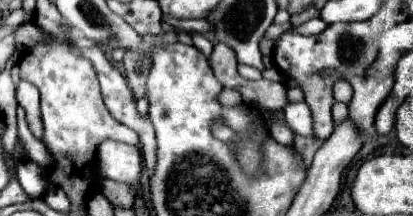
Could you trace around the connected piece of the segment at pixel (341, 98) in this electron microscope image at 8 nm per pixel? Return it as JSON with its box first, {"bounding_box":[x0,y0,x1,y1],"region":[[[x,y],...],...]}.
{"bounding_box":[334,82,352,102],"region":[[[338,82],[336,86],[334,86],[334,98],[338,100],[338,102],[350,102],[350,98],[352,98],[352,86],[348,84],[348,82]]]}

